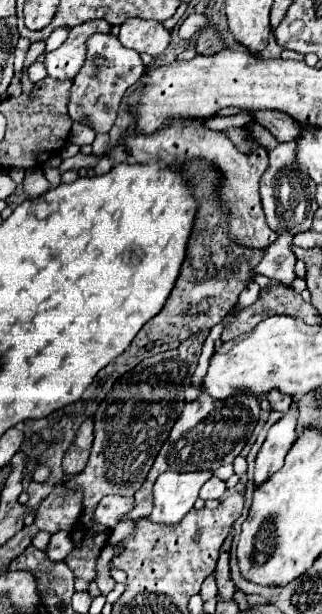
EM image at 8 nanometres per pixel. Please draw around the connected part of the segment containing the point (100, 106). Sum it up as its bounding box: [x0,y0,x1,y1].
[69,32,145,132]

